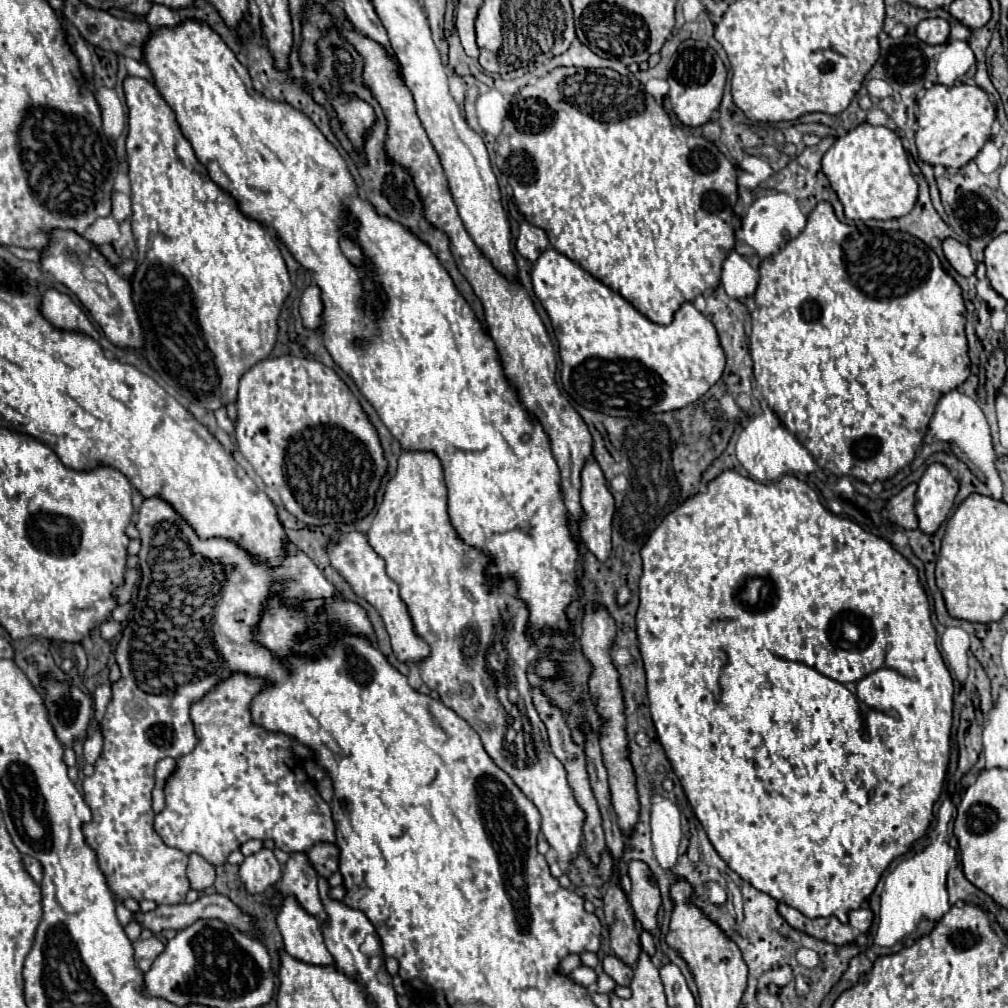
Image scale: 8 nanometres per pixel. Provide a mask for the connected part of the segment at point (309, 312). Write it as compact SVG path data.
M309 286L301 298L301 316L303 316L303 324L307 328L319 328L321 326L321 298L319 298L319 288L317 286Z

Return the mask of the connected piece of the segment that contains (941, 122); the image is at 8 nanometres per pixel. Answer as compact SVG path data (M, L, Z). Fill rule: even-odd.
M933 84L918 99L917 122L919 128L915 132L915 144L919 158L931 166L941 164L945 168L961 168L971 162L991 138L995 108L979 86Z

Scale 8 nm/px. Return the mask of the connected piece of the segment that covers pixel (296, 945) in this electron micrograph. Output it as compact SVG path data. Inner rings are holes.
M285 898L281 908L277 910L277 926L281 930L285 950L293 958L301 962L315 962L317 966L327 966L327 962L335 962L323 942L323 934L319 930L321 922L307 914L295 898Z

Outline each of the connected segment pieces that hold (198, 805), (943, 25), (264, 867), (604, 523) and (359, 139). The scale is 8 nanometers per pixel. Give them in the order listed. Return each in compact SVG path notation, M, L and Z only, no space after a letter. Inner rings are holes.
M233 672L223 682L215 684L201 700L191 704L191 722L199 742L191 754L177 760L177 770L165 786L165 810L155 816L155 830L167 846L179 848L185 854L197 852L217 866L251 838L273 840L275 846L287 854L307 852L317 842L335 842L331 808L299 766L291 750L293 738L283 732L263 730L251 718L251 702L267 686L271 686L271 682L265 678Z
M929 18L917 24L915 36L927 44L945 44L949 36L949 24L943 18Z
M259 850L257 854L245 856L239 864L239 878L249 894L263 894L281 880L281 864L273 850Z
M589 458L583 472L581 472L581 508L583 508L583 514L579 518L579 532L581 532L581 540L583 544L587 546L587 550L591 550L597 560L605 562L611 554L611 518L613 518L613 512L615 512L615 500L613 500L613 494L609 492L607 488L607 482L605 482L605 476L599 468L599 464L595 462L595 458Z
M337 94L333 98L333 108L335 108L339 120L343 122L343 128L347 132L349 140L353 142L353 146L357 150L361 150L363 148L363 140L367 136L367 130L375 120L373 108L367 102L359 100L355 96L349 98L345 94Z

